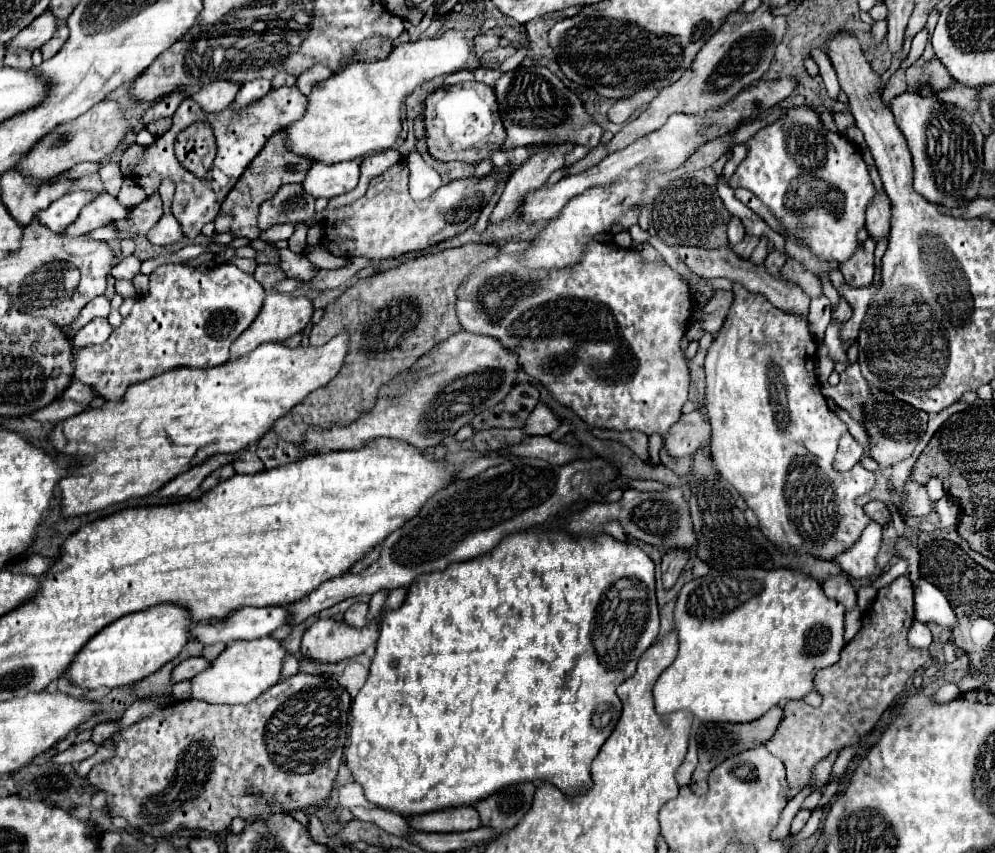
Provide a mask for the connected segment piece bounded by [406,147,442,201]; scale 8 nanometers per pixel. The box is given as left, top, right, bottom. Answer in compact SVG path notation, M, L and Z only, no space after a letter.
M416 147L406 155L406 163L410 167L410 195L412 195L412 199L422 201L422 199L430 197L442 185L438 171L422 159L422 155L416 151Z

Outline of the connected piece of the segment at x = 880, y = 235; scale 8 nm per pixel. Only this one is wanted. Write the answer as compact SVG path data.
M878 193L866 211L866 231L876 243L880 243L882 239L886 239L890 235L888 233L890 219L892 219L890 201L888 201L886 193Z

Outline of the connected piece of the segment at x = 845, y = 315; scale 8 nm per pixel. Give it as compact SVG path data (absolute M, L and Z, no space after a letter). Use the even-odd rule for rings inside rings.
M840 299L840 301L838 301L838 307L835 307L832 311L832 319L844 323L848 321L850 317L852 317L852 307L850 307L844 299Z

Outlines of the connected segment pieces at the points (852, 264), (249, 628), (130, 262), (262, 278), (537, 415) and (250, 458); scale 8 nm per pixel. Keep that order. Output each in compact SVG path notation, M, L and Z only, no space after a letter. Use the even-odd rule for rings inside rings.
M872 239L862 243L852 259L840 263L840 271L850 287L868 287L872 283Z
M242 607L238 609L236 613L232 613L226 621L218 621L218 623L212 623L212 625L204 625L204 623L198 623L190 633L192 637L196 637L198 641L202 641L204 645L212 645L212 643L230 643L230 641L236 641L236 639L260 639L260 637L268 637L272 635L278 627L282 625L288 625L292 619L288 607Z
M136 255L122 257L120 263L112 269L112 277L116 277L116 279L132 279L140 271L140 263L142 261Z
M258 265L256 271L254 271L254 277L256 281L270 293L282 279L286 279L284 271L276 265Z
M538 403L526 421L526 433L530 435L550 435L560 425L560 419L546 403Z
M240 451L232 465L234 465L236 473L258 473L264 469L264 465L256 457L256 453L248 453L248 451Z

